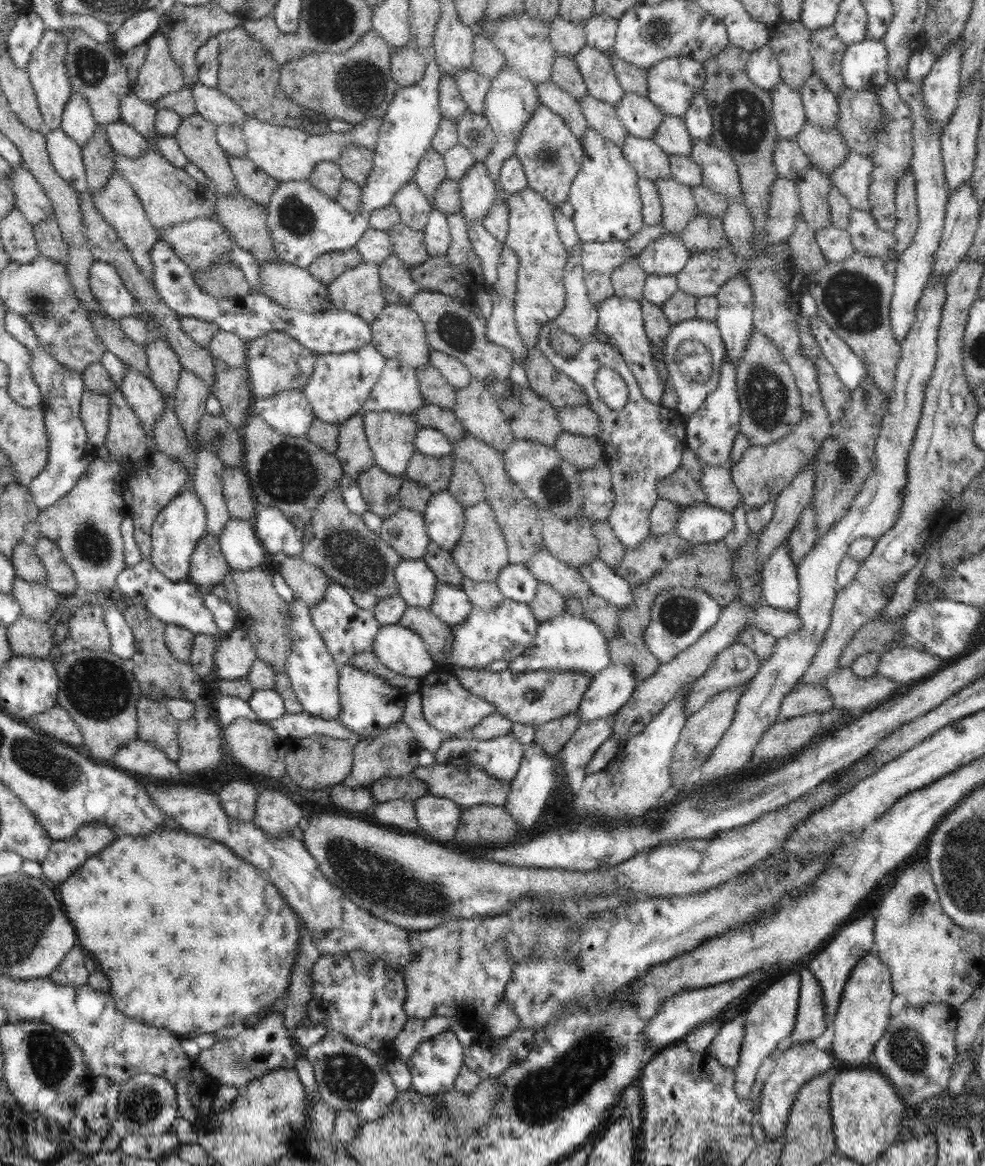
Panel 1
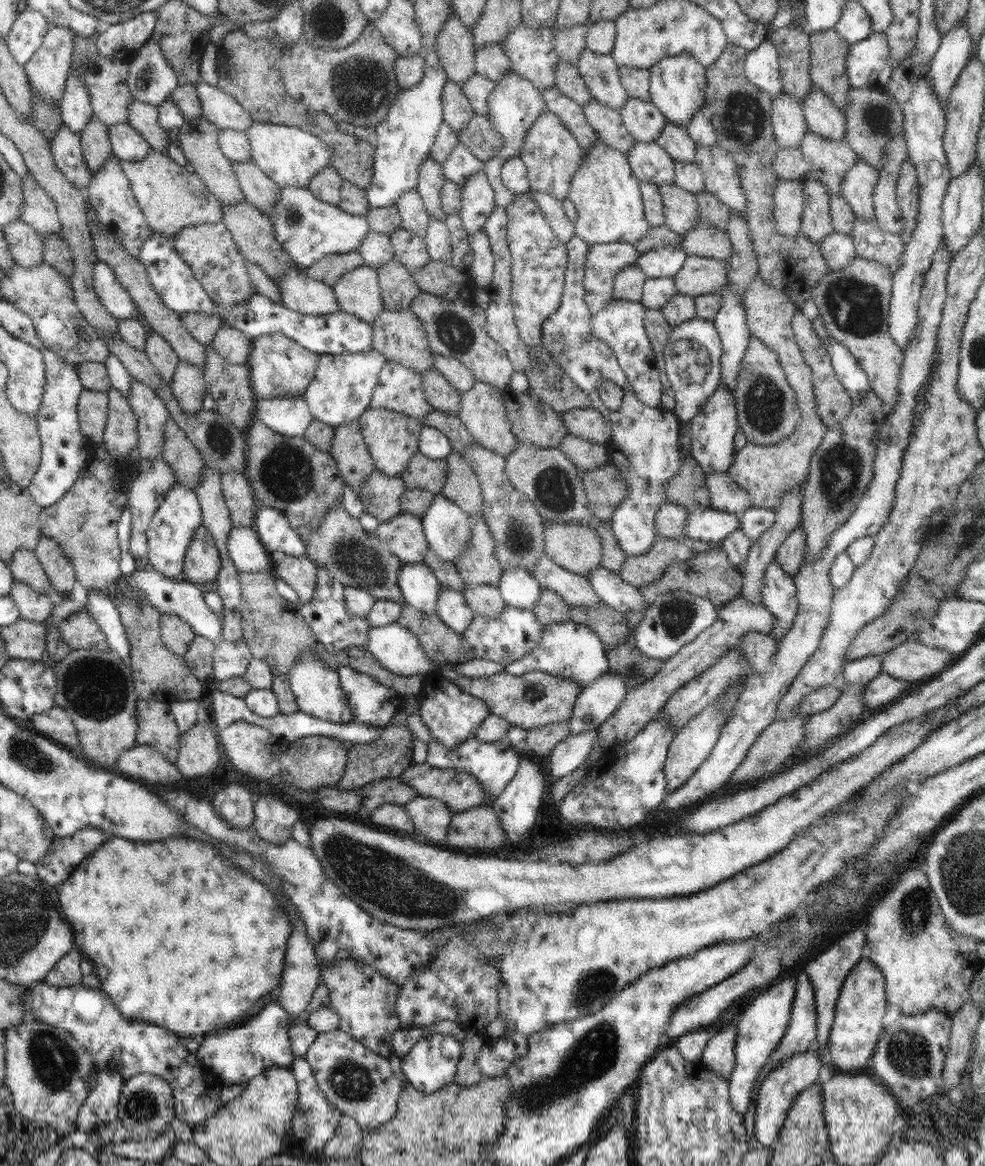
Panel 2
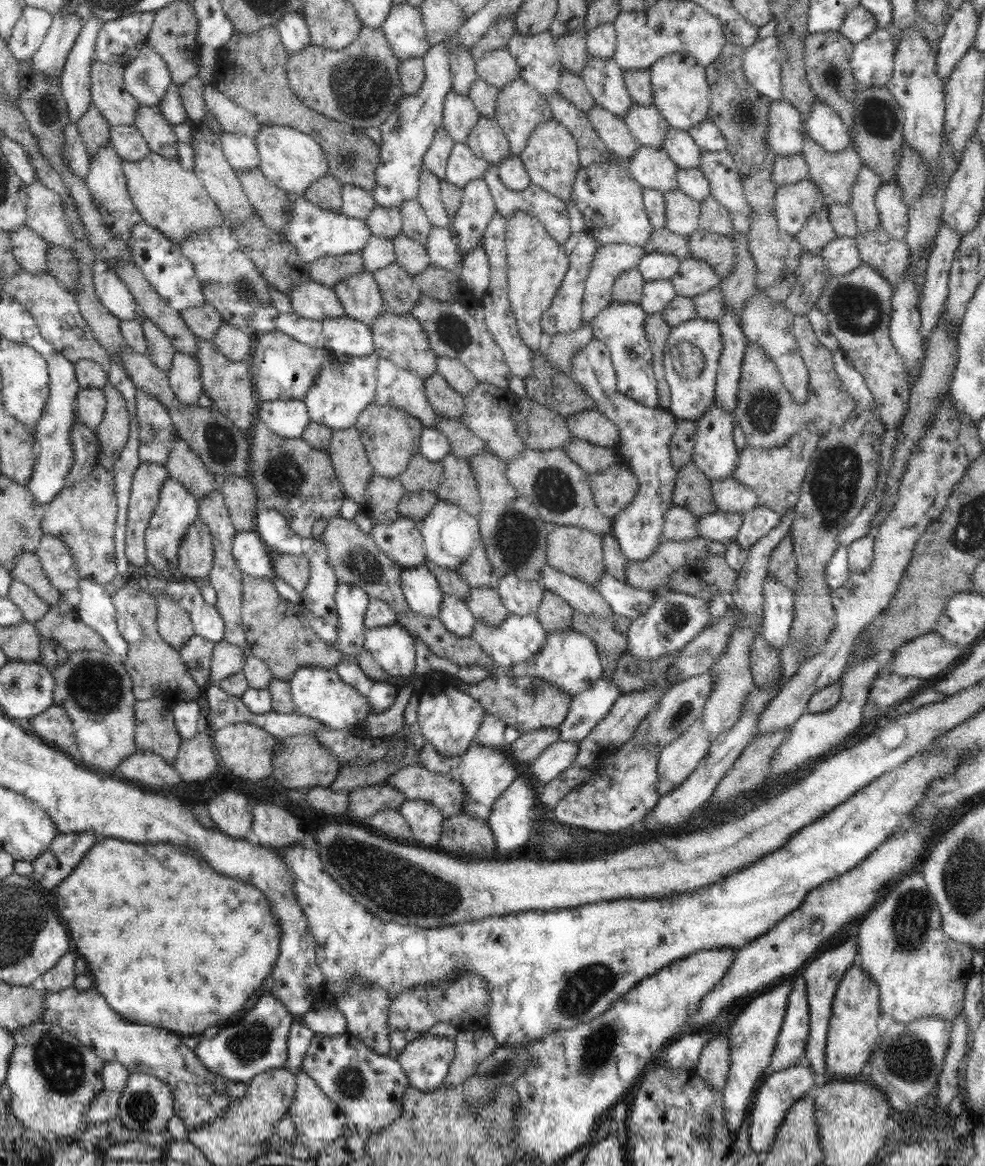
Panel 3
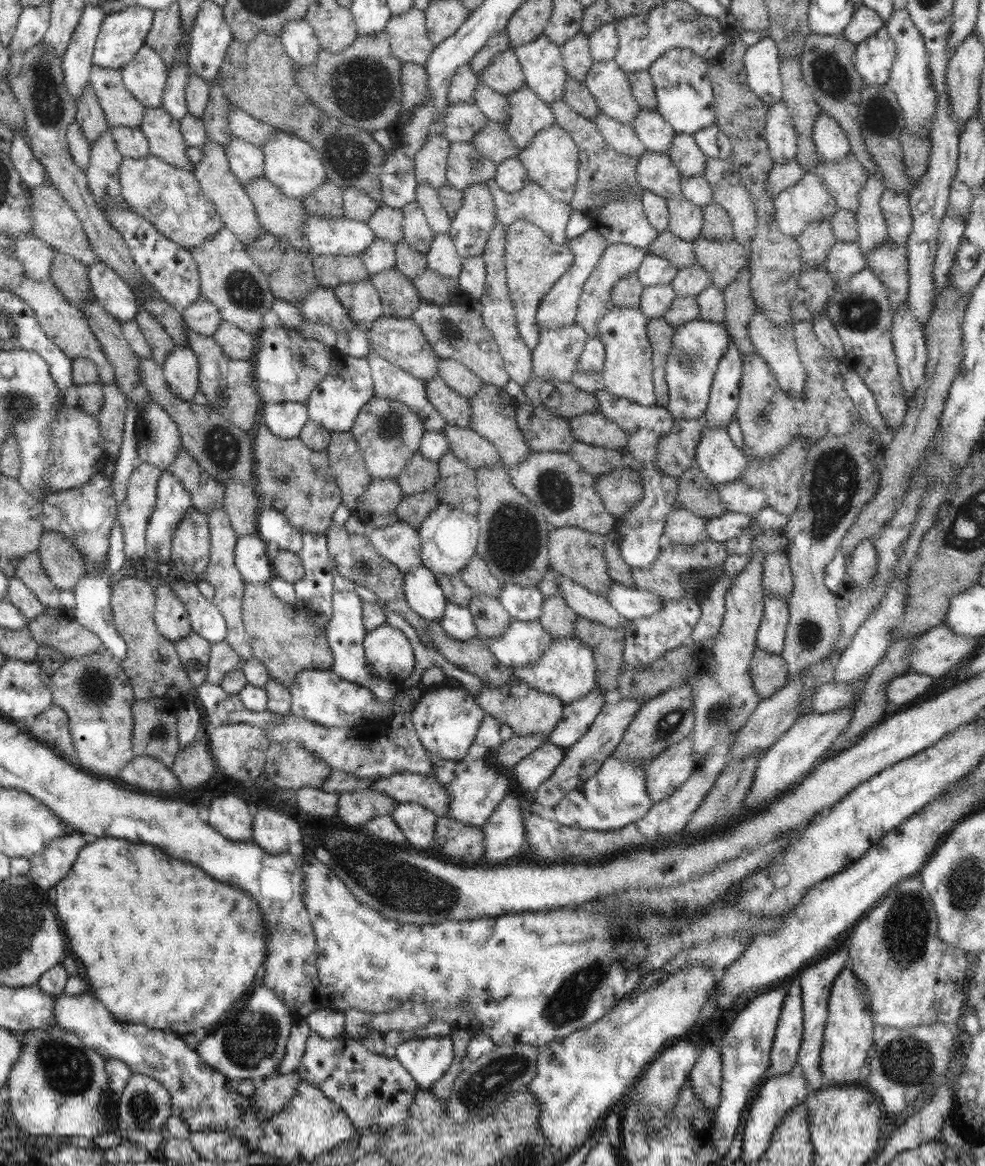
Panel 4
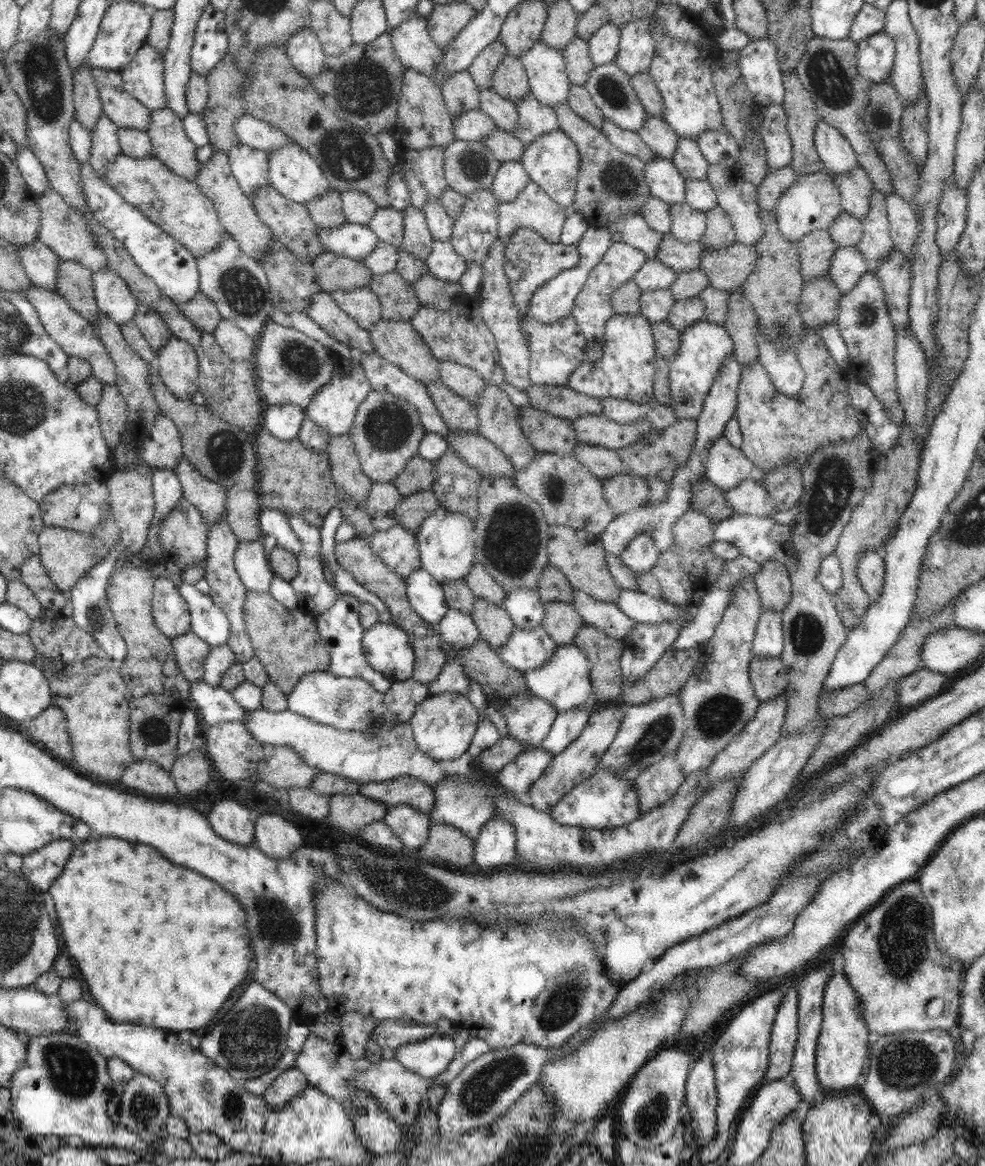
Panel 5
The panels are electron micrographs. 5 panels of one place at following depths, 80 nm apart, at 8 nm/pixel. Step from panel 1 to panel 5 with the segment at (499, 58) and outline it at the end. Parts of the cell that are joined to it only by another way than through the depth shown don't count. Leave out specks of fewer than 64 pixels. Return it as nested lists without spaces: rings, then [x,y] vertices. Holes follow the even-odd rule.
[[[506,54],[494,71],[491,88],[513,103],[531,94],[522,61]]]

